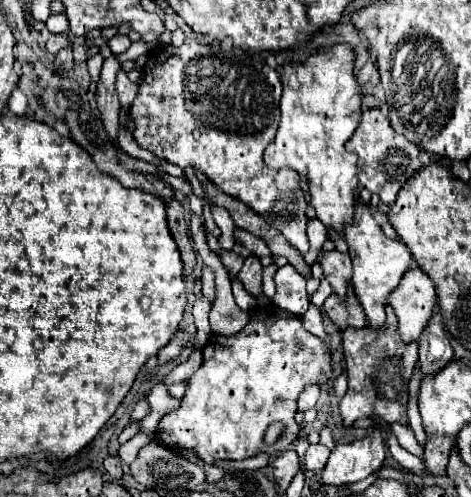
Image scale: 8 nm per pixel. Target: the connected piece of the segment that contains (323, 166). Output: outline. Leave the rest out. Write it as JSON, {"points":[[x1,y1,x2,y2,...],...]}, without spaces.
{"points":[[332,44,330,48,322,48,306,60,296,60,288,62,282,68,282,116,280,116,280,126,274,142,266,148,264,152,264,162,270,168,292,168,298,174,306,176,310,180,310,196,312,196,312,206,316,208,318,220,322,220,328,228,336,228,342,234,344,224,352,222,354,214,354,198,356,198,356,154,350,154,344,144,346,140,354,134,354,130,360,124,362,118,362,90,360,84,354,76,354,50,346,44]]}

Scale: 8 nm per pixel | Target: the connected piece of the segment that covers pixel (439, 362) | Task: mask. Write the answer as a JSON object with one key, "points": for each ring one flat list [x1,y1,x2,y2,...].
{"points":[[434,312,434,318,430,318,430,322,426,324,426,330,422,330,422,338,418,340,418,344,420,344,422,374,436,372,450,362,452,346,450,346,446,332,444,332,440,312]]}

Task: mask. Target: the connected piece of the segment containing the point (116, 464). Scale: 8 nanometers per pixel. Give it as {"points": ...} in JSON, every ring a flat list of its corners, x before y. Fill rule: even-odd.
{"points":[[110,454,104,456,104,470,116,480,120,480,120,476,122,476,122,466,120,466,120,460,116,456,110,456]]}

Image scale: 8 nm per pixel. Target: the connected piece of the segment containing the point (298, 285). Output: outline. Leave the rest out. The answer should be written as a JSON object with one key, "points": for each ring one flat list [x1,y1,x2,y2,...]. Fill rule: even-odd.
{"points":[[288,264,278,268,274,282,276,282,274,304,282,306,284,310,296,316,302,316,310,304,306,298,306,280]]}

